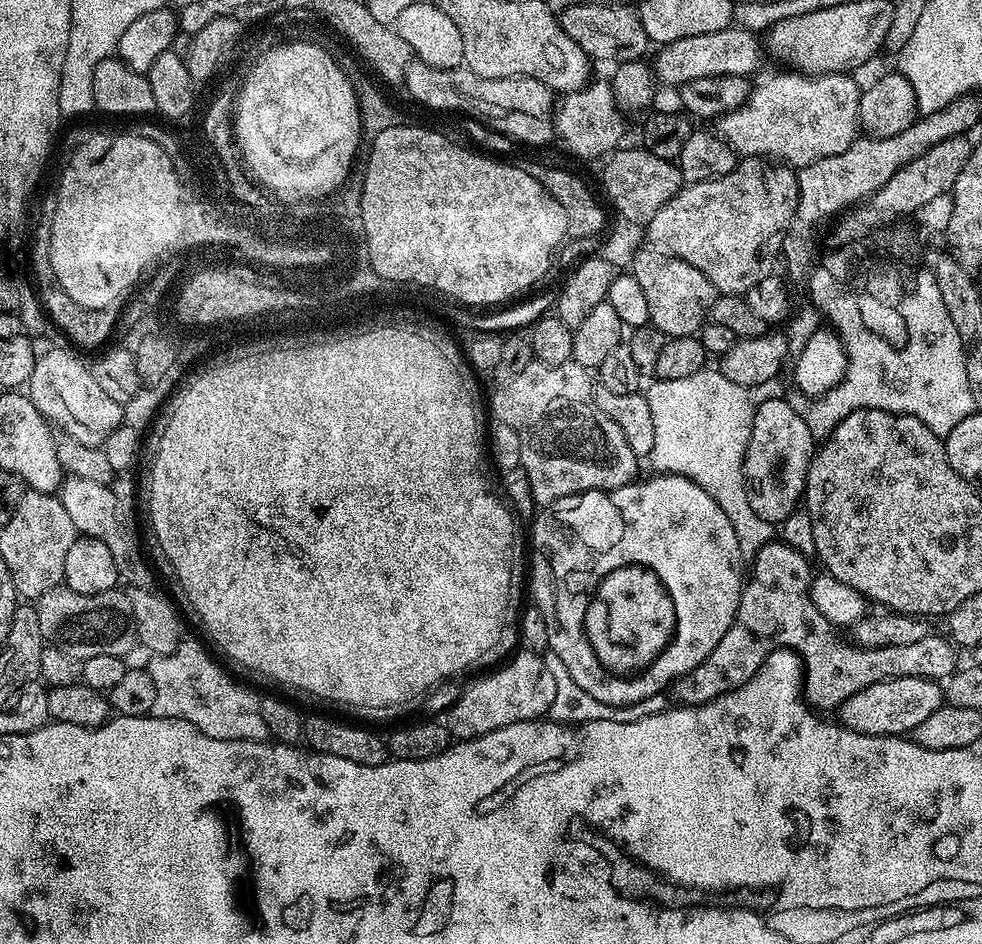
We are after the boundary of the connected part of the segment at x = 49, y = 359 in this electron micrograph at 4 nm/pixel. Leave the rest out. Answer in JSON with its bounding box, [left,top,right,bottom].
[26,347,125,448]

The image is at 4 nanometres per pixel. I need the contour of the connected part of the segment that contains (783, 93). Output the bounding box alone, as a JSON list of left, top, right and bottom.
[718,74,861,166]

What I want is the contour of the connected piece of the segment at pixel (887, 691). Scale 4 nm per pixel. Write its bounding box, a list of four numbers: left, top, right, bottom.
[839,676,945,736]

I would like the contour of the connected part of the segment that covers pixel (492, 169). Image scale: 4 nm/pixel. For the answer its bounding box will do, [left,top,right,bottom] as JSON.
[364,122,566,306]

